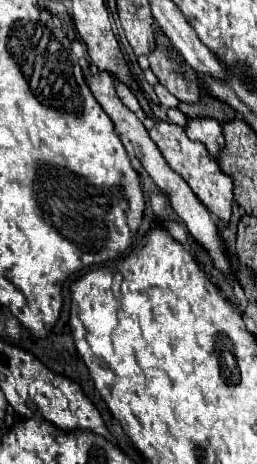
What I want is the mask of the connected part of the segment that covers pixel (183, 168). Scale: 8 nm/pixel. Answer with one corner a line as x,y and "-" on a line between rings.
115,79
115,87
117,87
117,95
121,97
121,101
123,101
123,103
141,119
141,123
145,125
149,137
151,137
153,143
159,147
159,151
161,151
161,155
165,157
167,165
169,165
177,175
181,175
183,181
191,187
191,191
201,199
201,203
203,203
223,225
227,225
227,223
229,223
229,217
231,217
231,205
233,205
233,181
231,181
231,177
227,177
227,175
219,169
217,161
215,161
213,157
209,157
209,153
207,153
207,149
205,149
203,143
191,141
191,139
185,135
183,127
175,127
175,125
171,125
171,123
167,123
167,121
159,121
159,123
151,121
151,119
143,113
143,109
141,109
141,105
139,105
137,97
135,97
129,89
125,89
123,83
117,83
117,79

